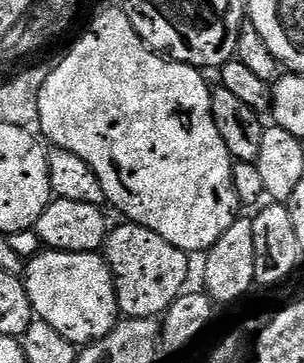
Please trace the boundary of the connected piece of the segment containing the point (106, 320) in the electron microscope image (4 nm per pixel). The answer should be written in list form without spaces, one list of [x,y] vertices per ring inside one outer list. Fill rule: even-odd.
[[[58,249],[42,251],[28,258],[23,269],[27,295],[34,314],[46,321],[72,345],[86,347],[101,343],[117,325],[119,310],[113,276],[104,256],[96,253],[68,253]]]

